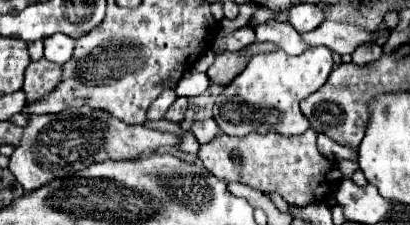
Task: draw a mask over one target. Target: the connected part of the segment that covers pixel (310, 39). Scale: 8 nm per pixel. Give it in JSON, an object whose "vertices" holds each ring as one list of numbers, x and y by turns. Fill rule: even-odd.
{"vertices":[[322,21,322,25,318,29,314,29,310,33,302,33,302,39,310,47,326,45,334,53,344,55,344,53,352,53,358,45,362,45,366,41,374,41,376,35,374,33,366,33,360,27,356,27,356,25]]}

